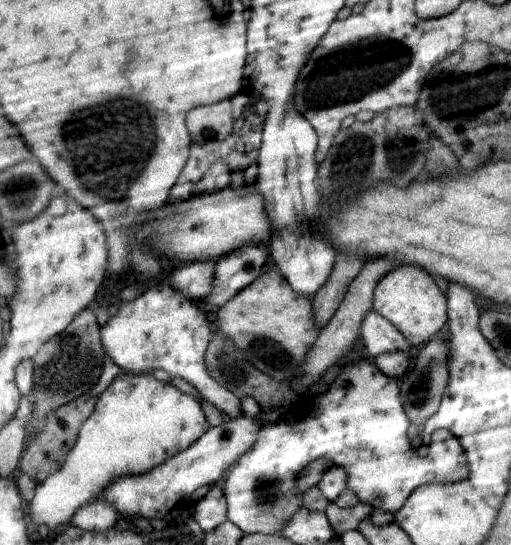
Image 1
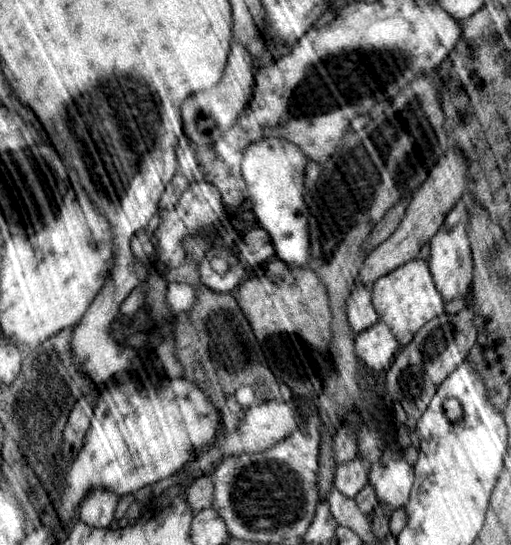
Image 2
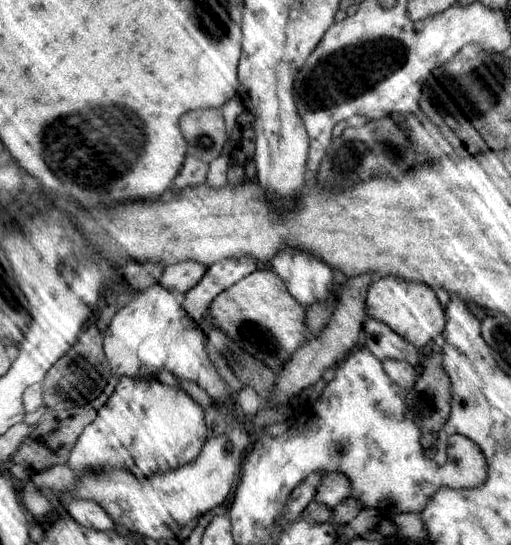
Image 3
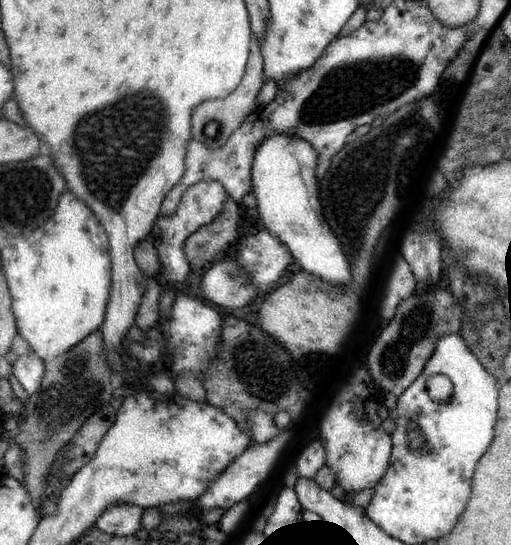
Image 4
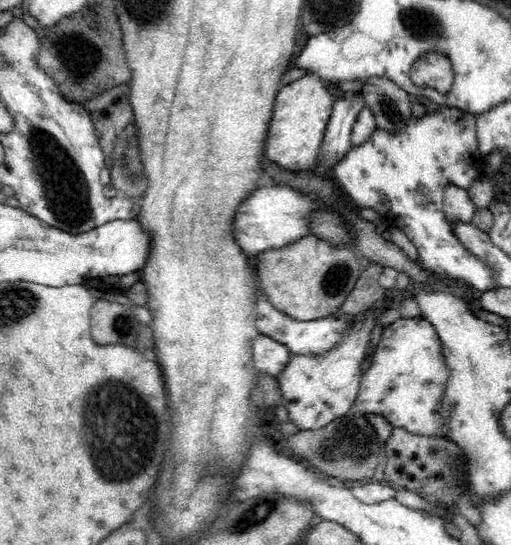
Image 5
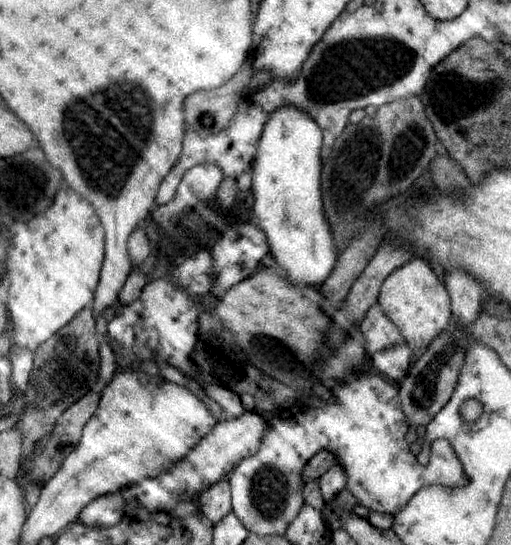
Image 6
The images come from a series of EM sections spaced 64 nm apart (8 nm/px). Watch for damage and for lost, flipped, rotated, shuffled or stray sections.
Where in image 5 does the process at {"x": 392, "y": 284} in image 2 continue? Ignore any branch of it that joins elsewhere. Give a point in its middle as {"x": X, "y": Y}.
{"x": 305, "y": 108}

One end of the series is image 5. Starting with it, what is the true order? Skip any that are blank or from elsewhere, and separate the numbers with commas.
5, 3, 1, 6, 4, 2

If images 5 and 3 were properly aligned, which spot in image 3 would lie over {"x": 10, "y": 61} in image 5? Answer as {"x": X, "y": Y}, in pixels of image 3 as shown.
{"x": 466, "y": 30}

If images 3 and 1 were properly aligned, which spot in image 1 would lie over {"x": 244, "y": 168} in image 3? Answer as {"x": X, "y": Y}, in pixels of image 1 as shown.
{"x": 247, "y": 162}

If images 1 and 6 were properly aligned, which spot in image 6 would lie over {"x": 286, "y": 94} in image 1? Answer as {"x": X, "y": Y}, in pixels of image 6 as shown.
{"x": 294, "y": 84}

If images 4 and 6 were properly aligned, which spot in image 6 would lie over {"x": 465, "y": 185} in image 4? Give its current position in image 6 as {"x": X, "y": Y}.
{"x": 499, "y": 203}

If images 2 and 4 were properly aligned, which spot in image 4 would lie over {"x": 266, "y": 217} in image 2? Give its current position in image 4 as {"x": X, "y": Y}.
{"x": 273, "y": 215}

